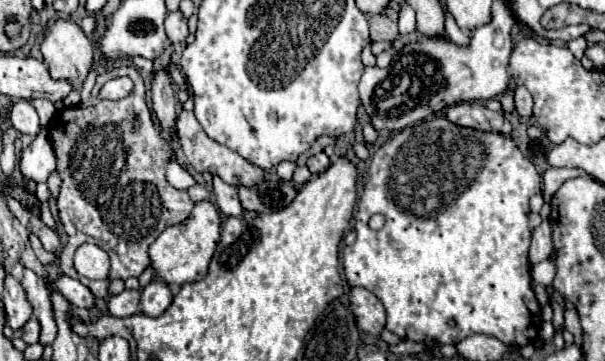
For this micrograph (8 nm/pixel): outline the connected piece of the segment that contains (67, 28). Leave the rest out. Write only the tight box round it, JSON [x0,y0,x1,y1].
[42,20,92,90]

